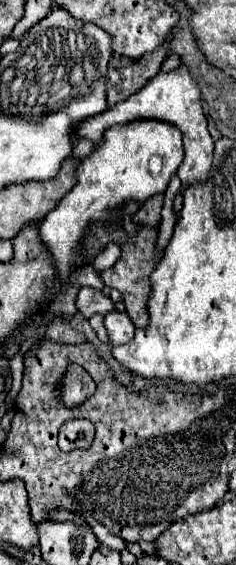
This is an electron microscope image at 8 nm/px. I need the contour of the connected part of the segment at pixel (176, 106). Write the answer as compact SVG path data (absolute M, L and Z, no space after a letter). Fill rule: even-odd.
M180 61L180 67L174 71L160 71L152 81L148 81L138 93L128 97L122 103L116 103L114 107L106 109L104 113L86 119L84 125L80 125L80 131L76 131L78 137L86 137L90 141L98 141L102 133L112 127L114 123L128 123L132 119L160 119L168 121L172 125L178 125L182 135L184 135L184 161L178 167L178 177L184 185L192 183L206 183L208 171L212 167L212 149L214 149L214 139L208 133L208 121L202 111L202 95L200 95L200 85L198 79L192 77L190 69L186 67L184 61Z

